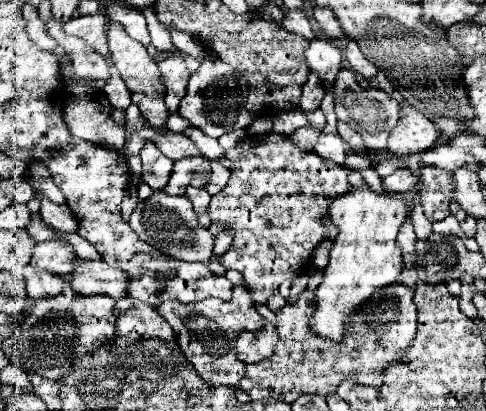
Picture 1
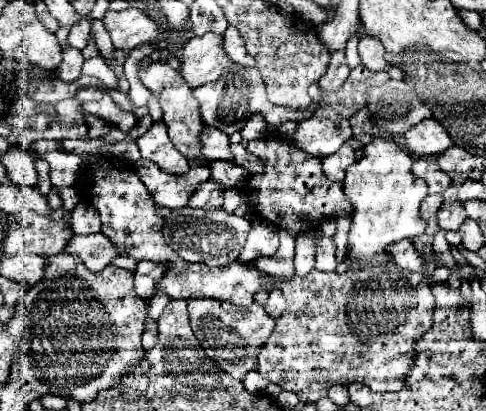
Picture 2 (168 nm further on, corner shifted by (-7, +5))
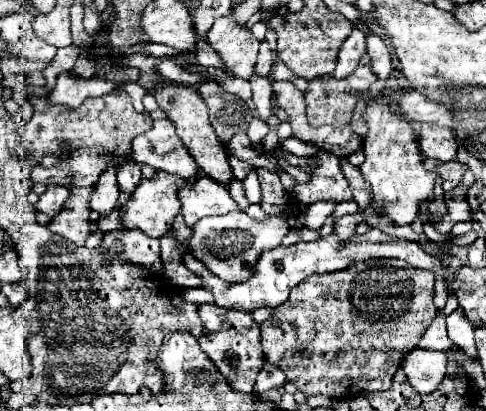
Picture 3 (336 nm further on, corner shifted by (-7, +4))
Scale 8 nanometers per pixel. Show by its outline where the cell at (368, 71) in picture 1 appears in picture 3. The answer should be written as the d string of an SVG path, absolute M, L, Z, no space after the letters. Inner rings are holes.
M378 34L366 36L366 54L372 60L370 68L378 78L388 78L392 74L392 54Z

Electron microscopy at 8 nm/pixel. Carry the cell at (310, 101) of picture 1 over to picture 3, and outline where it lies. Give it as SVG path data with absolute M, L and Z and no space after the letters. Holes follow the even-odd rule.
M354 28L352 34L344 40L344 46L340 46L334 78L344 80L346 76L350 76L356 70L358 60L362 58L364 52L366 52L366 34Z

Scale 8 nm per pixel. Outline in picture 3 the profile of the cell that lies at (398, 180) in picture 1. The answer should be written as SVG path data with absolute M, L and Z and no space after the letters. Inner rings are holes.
M424 158L424 166L428 172L436 172L438 178L442 178L442 188L448 192L452 188L458 186L466 166L456 162L456 160L450 160L450 162L440 162L440 160L432 160L432 158Z

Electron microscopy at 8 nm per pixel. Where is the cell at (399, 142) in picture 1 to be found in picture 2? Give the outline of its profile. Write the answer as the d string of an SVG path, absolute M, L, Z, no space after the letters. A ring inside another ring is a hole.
M426 119L404 133L408 151L416 155L440 155L454 145L446 129L436 119Z

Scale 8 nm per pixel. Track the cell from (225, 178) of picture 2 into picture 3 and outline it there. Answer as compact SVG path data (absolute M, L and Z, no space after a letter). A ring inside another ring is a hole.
M230 156L230 166L232 166L234 180L244 180L250 174L250 170L252 170L252 166L248 162L242 162L242 160L234 158L234 156Z

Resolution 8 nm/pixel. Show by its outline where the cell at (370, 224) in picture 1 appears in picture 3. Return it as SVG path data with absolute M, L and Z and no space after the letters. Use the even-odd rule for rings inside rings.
M372 100L368 104L368 108L366 108L366 122L368 122L368 134L364 138L364 156L366 156L366 160L362 162L360 170L362 170L364 180L372 186L372 194L374 194L372 208L382 208L384 212L380 216L390 218L392 226L408 226L418 216L420 206L424 202L434 200L432 188L434 188L436 174L424 170L422 156L418 152L418 144L416 144L416 132L414 132L414 128L410 126L410 122L406 122L400 116L396 116L394 110L388 106L386 100Z

